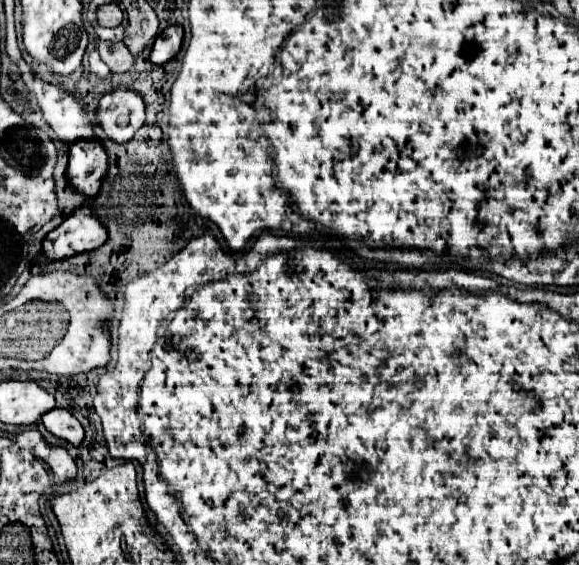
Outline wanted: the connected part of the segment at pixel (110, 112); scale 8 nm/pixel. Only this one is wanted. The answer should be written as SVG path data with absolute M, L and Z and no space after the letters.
M116 87L98 105L98 119L106 135L116 143L126 143L144 125L144 99L140 93Z

